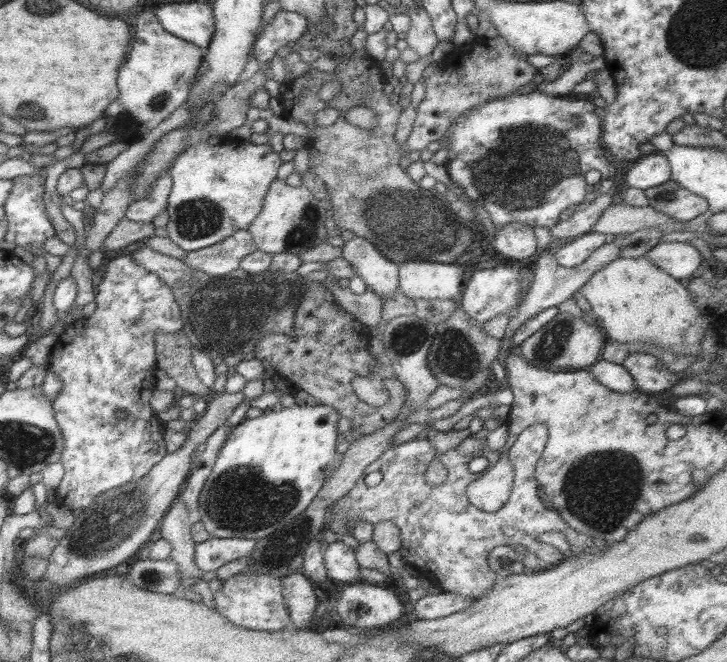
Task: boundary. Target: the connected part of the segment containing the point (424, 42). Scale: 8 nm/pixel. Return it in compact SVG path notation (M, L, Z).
M419 4L415 8L406 9L406 16L410 19L411 26L404 40L408 48L419 57L427 56L439 42L433 34L429 16Z

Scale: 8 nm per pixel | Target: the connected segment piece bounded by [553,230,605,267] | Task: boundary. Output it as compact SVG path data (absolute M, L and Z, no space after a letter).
M589 232L579 235L575 240L566 243L553 254L559 266L573 267L584 262L590 254L605 242L604 234Z

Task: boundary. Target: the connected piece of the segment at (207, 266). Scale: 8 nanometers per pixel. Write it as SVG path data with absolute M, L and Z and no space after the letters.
M247 229L237 230L221 242L186 251L181 262L195 271L218 277L238 270L241 259L255 250L250 232Z

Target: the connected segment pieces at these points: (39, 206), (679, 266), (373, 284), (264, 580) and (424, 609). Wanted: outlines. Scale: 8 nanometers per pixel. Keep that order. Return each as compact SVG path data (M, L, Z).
M43 175L16 176L11 179L12 187L9 196L3 201L4 216L8 221L8 227L2 240L15 244L19 248L39 248L44 242L54 236L54 228L44 212L43 196Z
M660 241L652 246L645 258L655 264L655 268L667 272L679 281L687 281L701 271L703 256L689 243Z
M360 236L340 243L341 258L353 267L359 276L381 301L398 290L398 265L386 260L374 244Z
M237 573L222 581L221 588L213 594L215 611L231 624L257 631L278 631L290 627L288 610L281 594L281 577Z
M451 592L425 594L412 604L417 619L433 620L459 612L473 604L474 600L460 597Z

